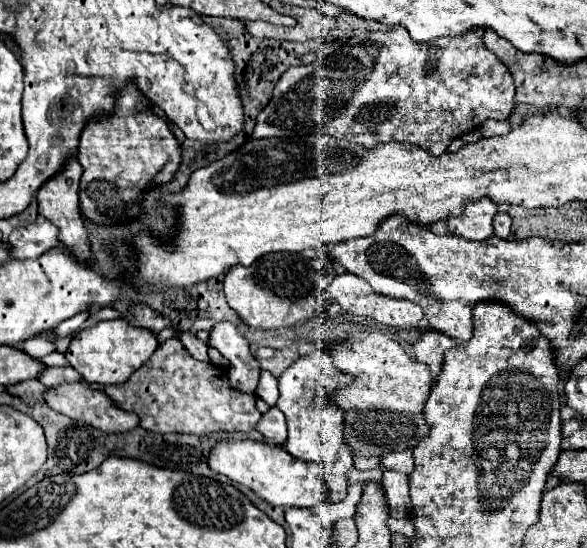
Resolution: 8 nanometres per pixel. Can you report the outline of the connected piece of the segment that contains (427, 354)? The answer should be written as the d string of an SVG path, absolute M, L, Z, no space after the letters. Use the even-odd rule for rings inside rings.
M428 330L420 336L420 340L412 346L414 350L414 358L418 362L424 362L428 364L430 368L430 374L432 374L432 380L438 380L440 372L442 372L442 362L444 362L444 352L448 348L454 348L458 346L456 340L450 340L434 330Z

